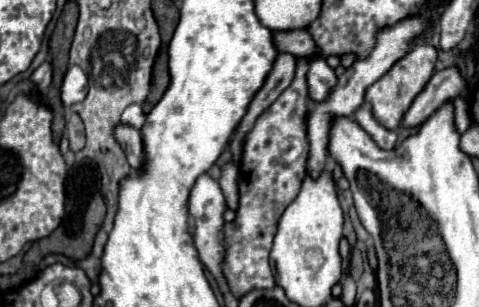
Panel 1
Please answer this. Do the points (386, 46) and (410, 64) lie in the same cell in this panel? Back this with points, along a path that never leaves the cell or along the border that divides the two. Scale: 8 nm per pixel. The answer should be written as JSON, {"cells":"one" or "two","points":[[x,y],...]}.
{"cells":"two","points":[[366,102],[366,90],[376,80],[384,76],[402,56],[405,56],[415,42]]}

